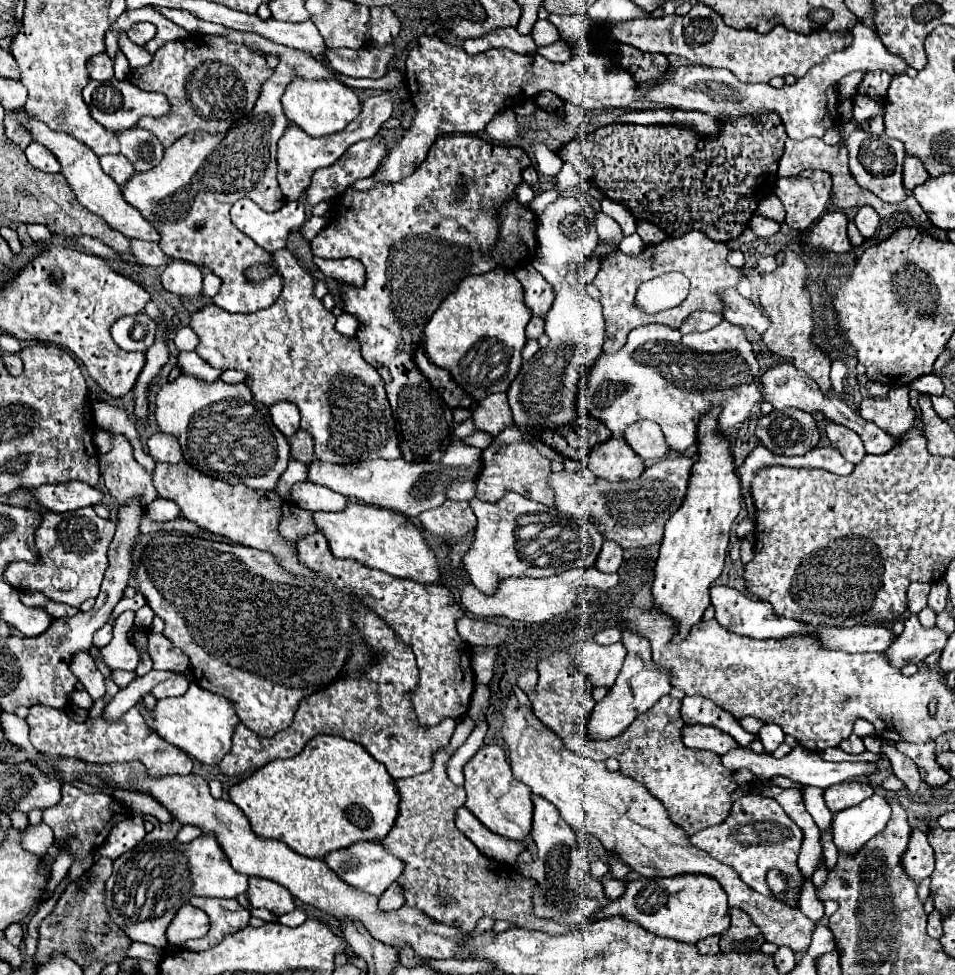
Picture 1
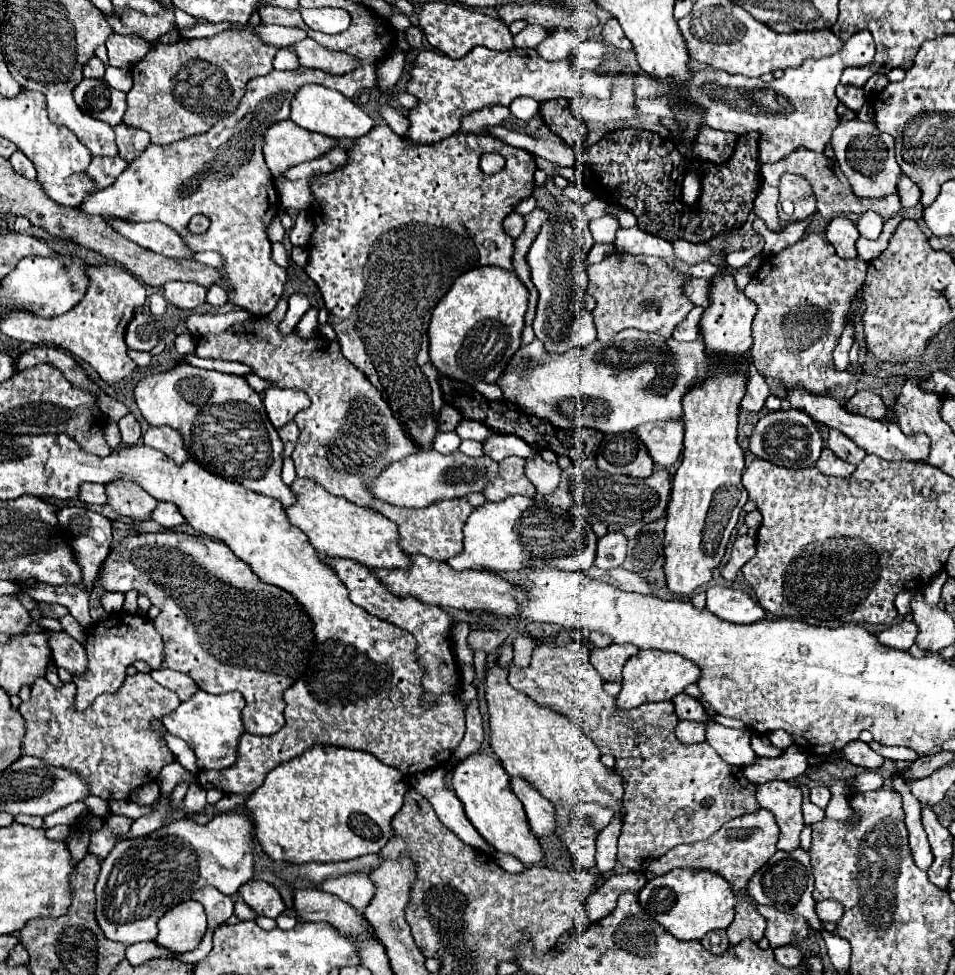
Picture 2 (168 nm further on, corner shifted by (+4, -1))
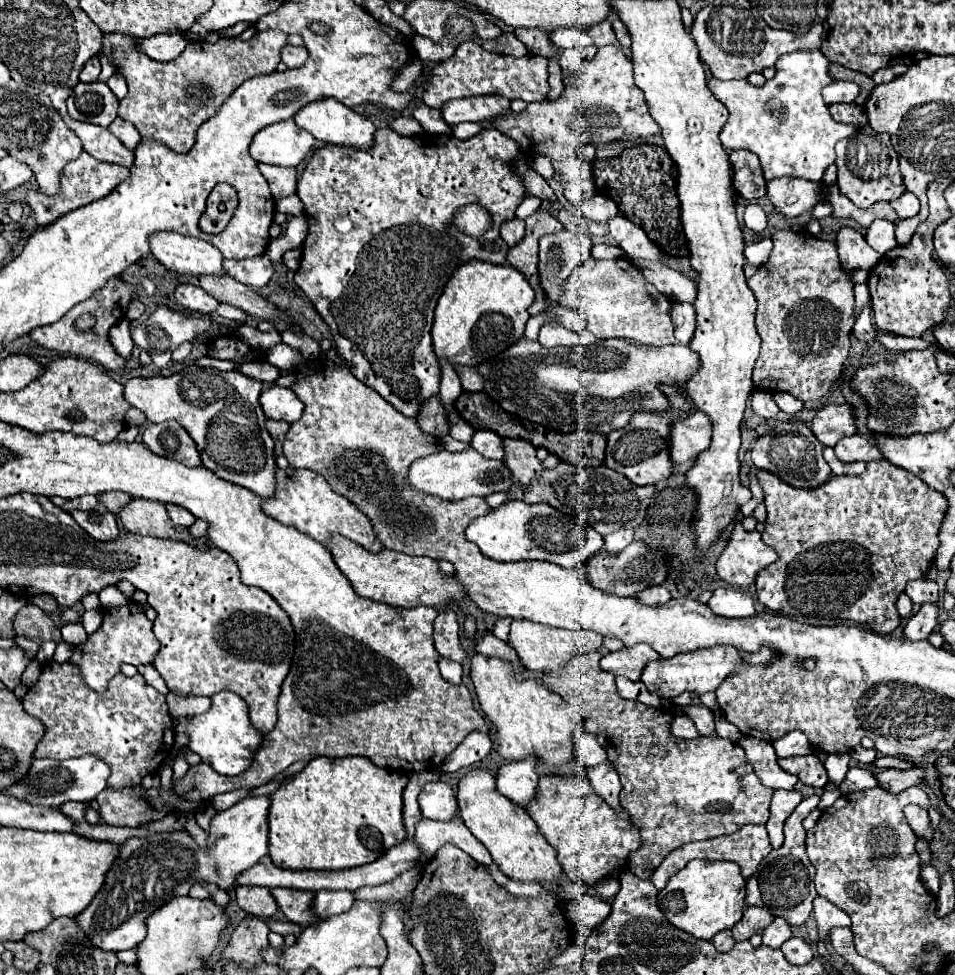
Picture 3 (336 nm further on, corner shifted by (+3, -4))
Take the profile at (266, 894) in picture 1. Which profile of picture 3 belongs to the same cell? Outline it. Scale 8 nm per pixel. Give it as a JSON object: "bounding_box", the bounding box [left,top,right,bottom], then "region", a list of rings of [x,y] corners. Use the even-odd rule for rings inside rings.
{"bounding_box":[237,887,277,919],"region":[[[237,887],[237,905],[255,917],[269,919],[277,913],[277,901],[269,889],[263,887]]]}

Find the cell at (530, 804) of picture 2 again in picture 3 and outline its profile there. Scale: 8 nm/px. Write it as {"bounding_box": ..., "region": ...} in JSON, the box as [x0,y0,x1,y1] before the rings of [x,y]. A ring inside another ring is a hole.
{"bounding_box":[497,759,539,807],"region":[[[533,759],[513,761],[497,771],[497,791],[521,807],[527,807],[537,797],[537,785],[539,775]]]}

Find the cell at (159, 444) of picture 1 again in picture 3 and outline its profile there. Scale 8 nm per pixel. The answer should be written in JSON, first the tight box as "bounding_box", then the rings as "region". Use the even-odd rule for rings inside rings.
{"bounding_box":[143,421,201,467],"region":[[[165,421],[159,425],[151,423],[143,433],[143,443],[155,455],[175,459],[187,467],[201,465],[195,441],[177,421]]]}

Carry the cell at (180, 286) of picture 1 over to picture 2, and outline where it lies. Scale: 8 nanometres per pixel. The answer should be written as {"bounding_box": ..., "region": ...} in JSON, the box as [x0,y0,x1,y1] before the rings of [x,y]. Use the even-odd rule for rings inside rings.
{"bounding_box":[162,282,206,310],"region":[[[168,282],[162,286],[166,300],[170,300],[176,308],[194,310],[206,302],[206,288],[194,282]]]}

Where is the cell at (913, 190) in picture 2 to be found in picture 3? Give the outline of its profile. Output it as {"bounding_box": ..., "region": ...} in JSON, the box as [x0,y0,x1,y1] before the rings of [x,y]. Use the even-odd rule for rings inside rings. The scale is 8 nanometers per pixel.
{"bounding_box":[891,191,919,219],"region":[[[905,191],[899,199],[891,201],[891,205],[897,211],[899,219],[907,219],[907,217],[913,217],[919,213],[919,199],[915,195],[911,195],[909,191]]]}

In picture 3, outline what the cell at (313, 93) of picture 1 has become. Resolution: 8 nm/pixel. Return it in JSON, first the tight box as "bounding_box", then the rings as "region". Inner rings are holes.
{"bounding_box":[295,99,375,147],"region":[[[319,99],[315,103],[307,103],[307,107],[301,107],[297,113],[295,113],[295,123],[309,131],[317,141],[323,141],[323,143],[333,143],[333,145],[349,145],[349,147],[371,147],[371,141],[373,141],[373,133],[375,133],[375,125],[371,119],[355,113],[353,109],[345,107],[343,103],[339,103],[337,99]]]}

